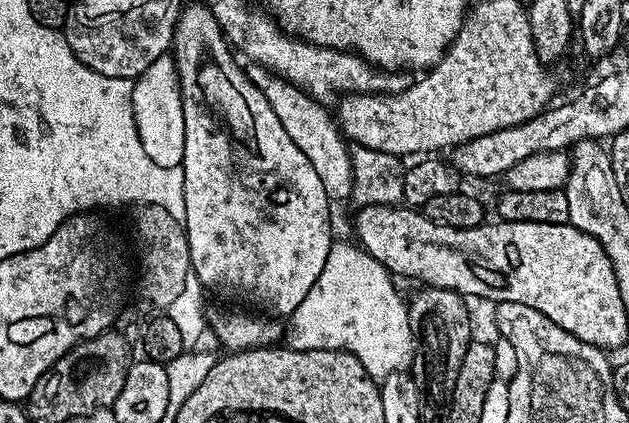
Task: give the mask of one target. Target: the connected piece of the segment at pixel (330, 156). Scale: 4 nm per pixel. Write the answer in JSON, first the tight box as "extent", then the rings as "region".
{"extent":[246,64,353,202],"region":[[[251,64],[246,69],[248,78],[265,94],[269,106],[273,106],[273,114],[281,118],[281,126],[285,126],[285,134],[293,138],[297,150],[309,158],[313,165],[313,170],[321,177],[321,182],[325,186],[325,194],[328,200],[338,202],[347,200],[353,190],[353,166],[351,165],[351,154],[344,137],[338,127],[333,123],[333,116],[326,112],[324,105],[307,92],[301,91],[297,86],[293,86],[285,78],[270,72],[268,68],[263,68],[259,64]]]}

